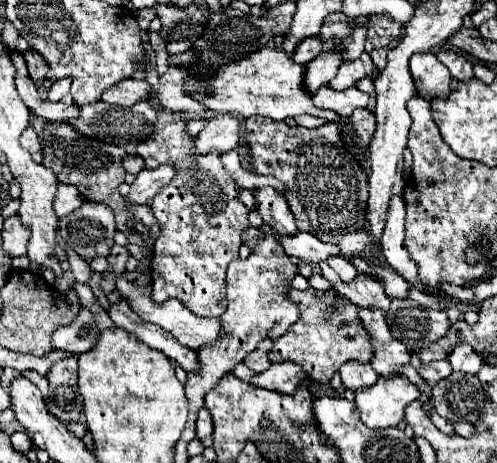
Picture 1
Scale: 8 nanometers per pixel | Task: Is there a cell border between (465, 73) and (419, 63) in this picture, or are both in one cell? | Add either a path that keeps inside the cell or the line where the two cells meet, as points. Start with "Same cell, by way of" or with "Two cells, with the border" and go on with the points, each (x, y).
Two cells, with the border (436, 54), (438, 60), (450, 70), (450, 74), (453, 77)

